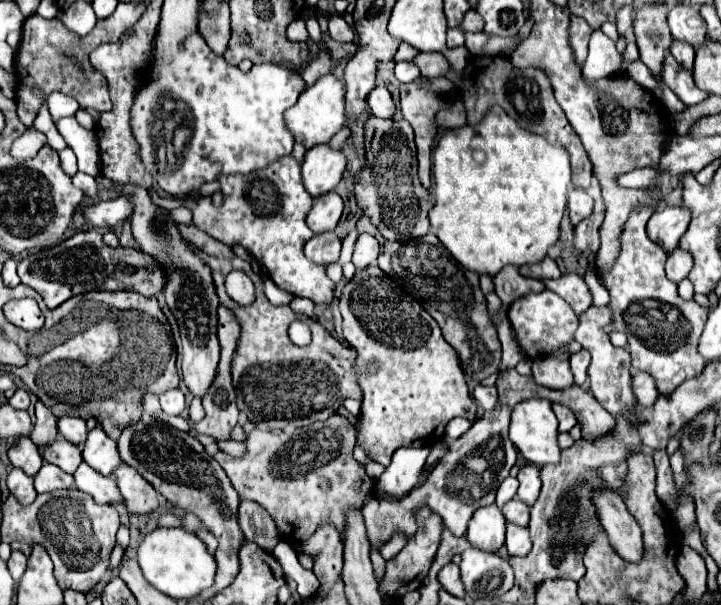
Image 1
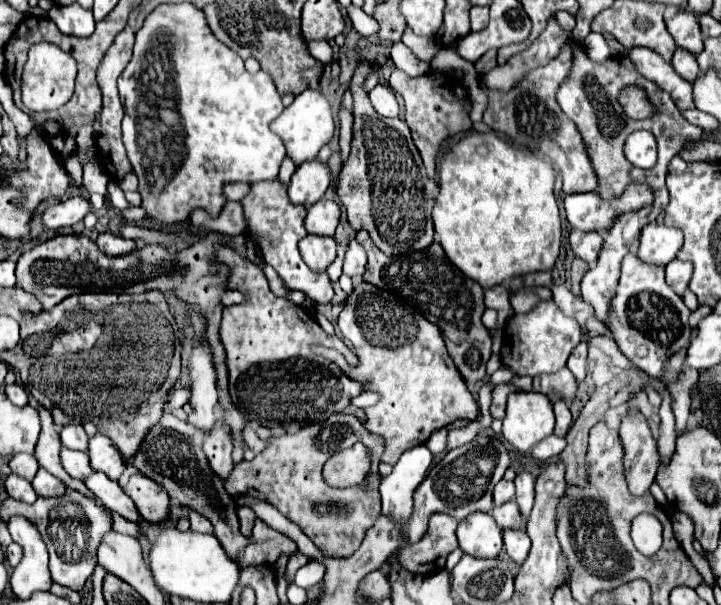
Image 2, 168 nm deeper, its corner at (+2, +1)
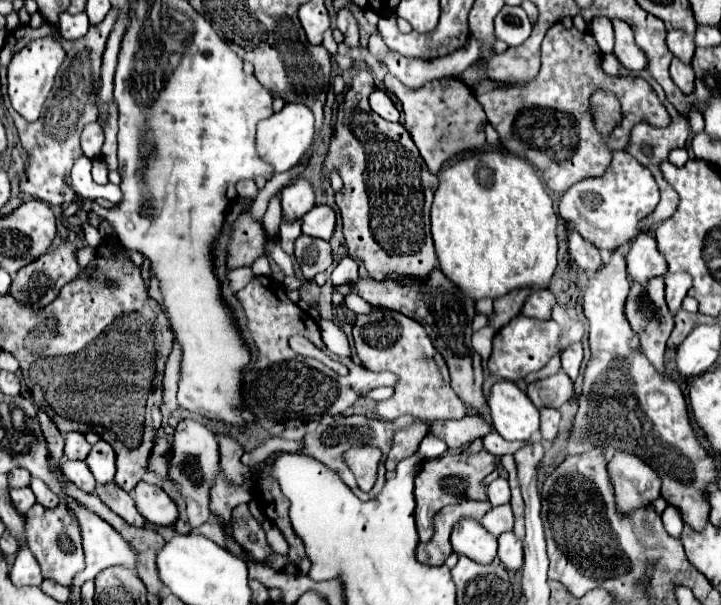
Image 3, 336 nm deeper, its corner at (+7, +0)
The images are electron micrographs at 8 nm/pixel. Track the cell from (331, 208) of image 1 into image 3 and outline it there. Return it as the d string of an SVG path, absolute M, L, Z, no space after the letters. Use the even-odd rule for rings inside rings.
M327 204L315 206L301 218L303 234L309 234L309 236L321 238L321 240L329 240L335 230L335 220L337 220L337 216L331 206L327 206Z

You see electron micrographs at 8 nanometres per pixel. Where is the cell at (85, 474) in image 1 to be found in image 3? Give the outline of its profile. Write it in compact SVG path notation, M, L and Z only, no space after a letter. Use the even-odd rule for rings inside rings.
M107 484L107 486L103 486L103 488L97 488L97 496L99 496L115 514L119 514L119 516L121 516L123 520L127 520L129 524L133 524L133 526L137 526L137 528L143 528L143 526L145 526L145 518L137 512L133 498L131 498L127 492L123 492L119 486Z

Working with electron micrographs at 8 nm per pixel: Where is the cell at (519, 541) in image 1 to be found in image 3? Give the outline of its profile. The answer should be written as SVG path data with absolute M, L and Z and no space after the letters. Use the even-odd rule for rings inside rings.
M505 532L497 540L499 540L497 556L503 562L503 566L507 570L519 570L523 566L523 542L513 532Z

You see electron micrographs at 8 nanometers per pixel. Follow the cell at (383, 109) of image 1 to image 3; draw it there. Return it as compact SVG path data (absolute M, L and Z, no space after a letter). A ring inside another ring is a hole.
M375 90L371 96L369 96L369 102L371 102L371 108L385 120L389 122L399 122L399 110L395 108L393 100L387 96L385 90Z

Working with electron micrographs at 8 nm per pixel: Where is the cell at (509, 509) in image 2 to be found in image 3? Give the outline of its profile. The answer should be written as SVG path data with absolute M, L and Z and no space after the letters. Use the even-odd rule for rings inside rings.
M503 504L503 506L491 508L487 512L487 516L481 518L481 524L493 536L499 536L503 532L509 532L513 528L513 512L511 512L511 506L509 504Z

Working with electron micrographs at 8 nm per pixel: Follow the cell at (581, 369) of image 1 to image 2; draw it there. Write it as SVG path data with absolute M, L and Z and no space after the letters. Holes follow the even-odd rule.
M580 341L574 347L574 351L572 351L572 355L570 355L568 363L566 363L566 367L574 373L576 381L582 381L586 377L586 349L588 349L586 341Z

